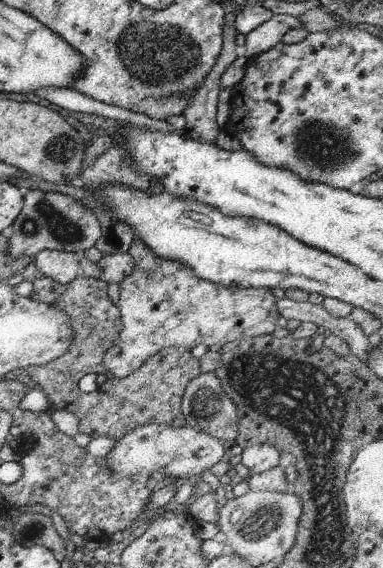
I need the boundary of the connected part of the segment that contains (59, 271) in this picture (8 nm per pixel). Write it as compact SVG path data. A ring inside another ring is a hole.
M41 251L35 258L34 264L43 277L51 277L62 285L74 281L81 275L79 257L76 253L67 251Z

